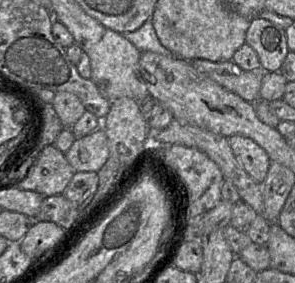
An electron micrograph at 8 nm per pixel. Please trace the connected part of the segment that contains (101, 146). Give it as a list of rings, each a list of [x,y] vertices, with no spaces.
[[[104,129],[76,138],[65,156],[76,172],[98,172],[110,157]]]

